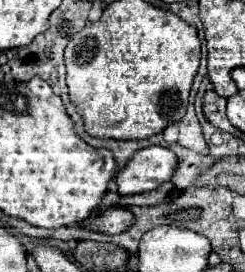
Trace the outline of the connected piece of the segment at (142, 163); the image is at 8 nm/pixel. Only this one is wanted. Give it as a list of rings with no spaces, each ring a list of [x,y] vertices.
[[[149,146],[137,150],[127,160],[123,170],[115,176],[117,192],[121,196],[151,192],[159,184],[171,180],[175,168],[177,168],[177,158],[169,148]]]

